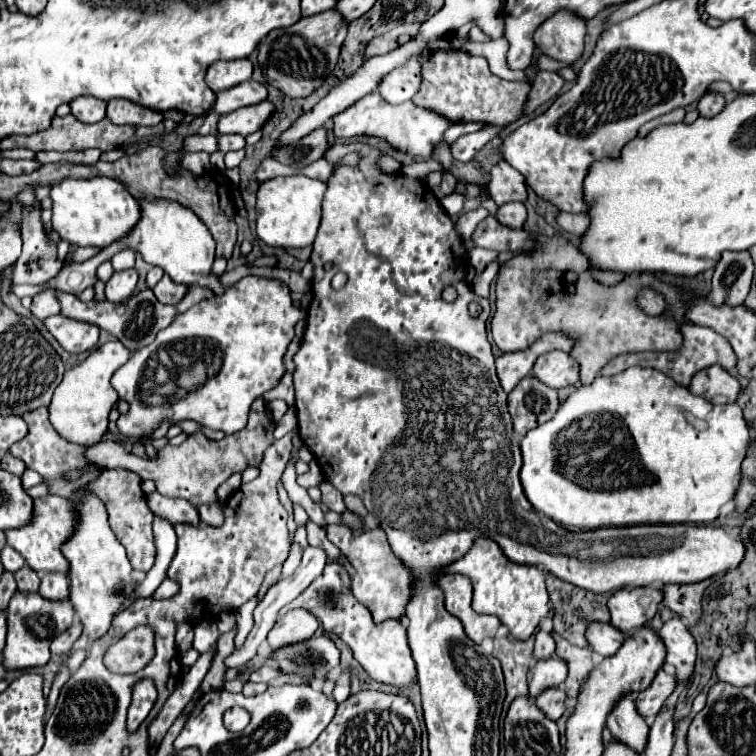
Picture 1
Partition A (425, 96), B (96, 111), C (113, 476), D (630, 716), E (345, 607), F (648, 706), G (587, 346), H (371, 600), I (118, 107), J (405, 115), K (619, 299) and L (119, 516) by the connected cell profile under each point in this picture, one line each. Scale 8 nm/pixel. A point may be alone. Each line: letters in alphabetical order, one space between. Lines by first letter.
A
B
C L
D
E
F
G K
H
I
J

